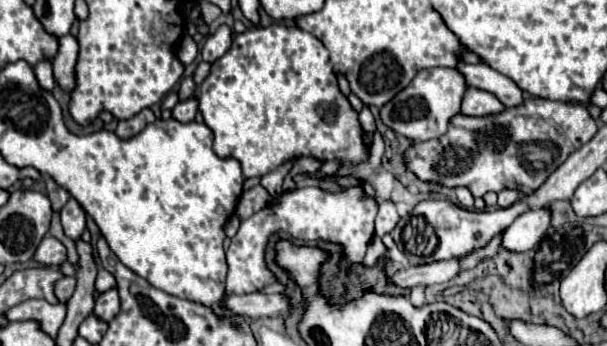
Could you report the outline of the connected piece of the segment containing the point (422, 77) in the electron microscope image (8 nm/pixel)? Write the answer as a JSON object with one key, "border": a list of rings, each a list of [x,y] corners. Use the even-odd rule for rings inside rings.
{"border":[[[423,69],[417,77],[399,91],[387,105],[381,107],[381,119],[395,133],[405,135],[411,141],[429,141],[447,133],[449,121],[461,113],[461,101],[469,85],[465,85],[465,77],[457,73],[457,69]]]}

